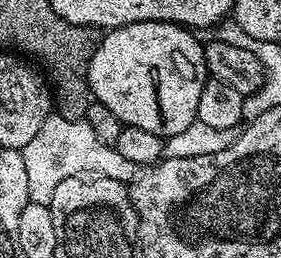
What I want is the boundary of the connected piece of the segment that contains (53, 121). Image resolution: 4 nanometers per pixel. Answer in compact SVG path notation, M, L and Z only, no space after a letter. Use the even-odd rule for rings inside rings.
M55 112L38 128L34 140L22 147L24 163L26 164L26 184L28 185L28 201L37 202L43 206L51 206L54 188L62 184L70 176L95 176L109 178L125 184L131 184L138 177L138 167L131 160L125 160L115 145L98 140L94 136L94 128L90 128L87 120L75 122L66 120Z

